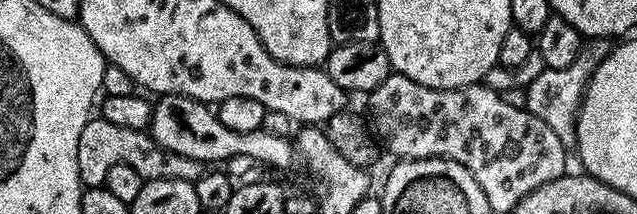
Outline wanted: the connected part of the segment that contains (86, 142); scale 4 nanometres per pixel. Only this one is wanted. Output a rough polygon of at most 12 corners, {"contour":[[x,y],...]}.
{"contour":[[92,117],[77,140],[84,187],[113,164],[145,180],[196,182],[204,163],[162,150],[150,133]]}

